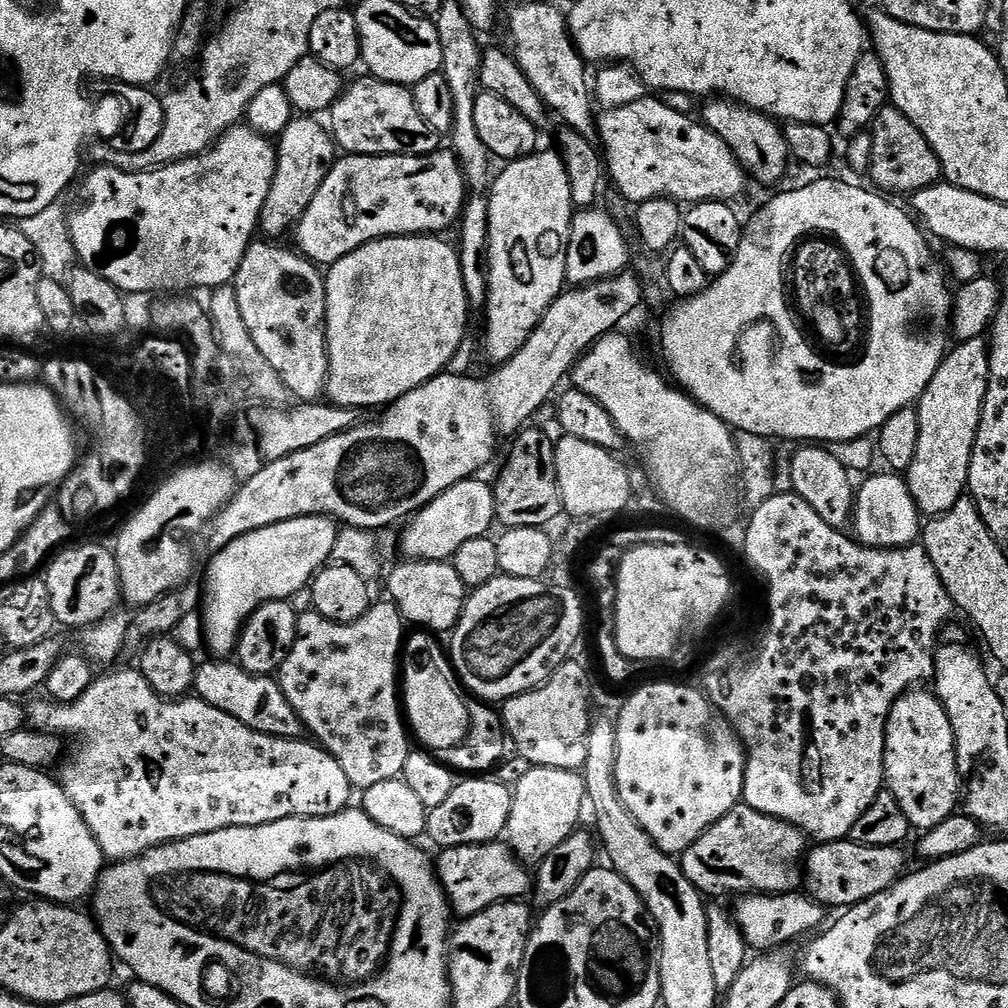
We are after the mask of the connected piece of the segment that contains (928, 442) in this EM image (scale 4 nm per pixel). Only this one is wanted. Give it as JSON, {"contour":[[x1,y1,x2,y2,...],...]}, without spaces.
{"contour":[[984,338,959,341,944,357,918,401,918,450,908,467,906,483,925,517,940,516,965,495,970,458,988,389,988,345]]}

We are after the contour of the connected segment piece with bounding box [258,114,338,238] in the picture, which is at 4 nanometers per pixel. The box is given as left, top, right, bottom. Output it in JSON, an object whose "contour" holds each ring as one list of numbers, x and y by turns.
{"contour":[[304,114,294,118,286,126,286,130,278,137,276,144,276,173,270,186,270,194,266,194,266,202,260,211,258,221,265,237,280,238,284,231,300,223,306,214,310,202,314,202,314,194,322,186,328,169,338,159,336,141,327,127,319,124,319,119]]}

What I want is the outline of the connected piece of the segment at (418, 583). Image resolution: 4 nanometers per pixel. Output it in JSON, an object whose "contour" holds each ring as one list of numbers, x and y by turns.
{"contour":[[405,559,388,576,388,592,391,603,396,605,400,615,409,625,432,634,451,633,464,609,466,589,458,570,451,562,442,560]]}

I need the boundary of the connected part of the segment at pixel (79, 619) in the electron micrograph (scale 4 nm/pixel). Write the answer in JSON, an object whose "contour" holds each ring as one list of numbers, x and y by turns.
{"contour":[[84,544,65,550,49,561,42,579,57,623,61,627,82,630,111,615,115,609,113,603,119,601,120,575,116,555,100,544]]}

